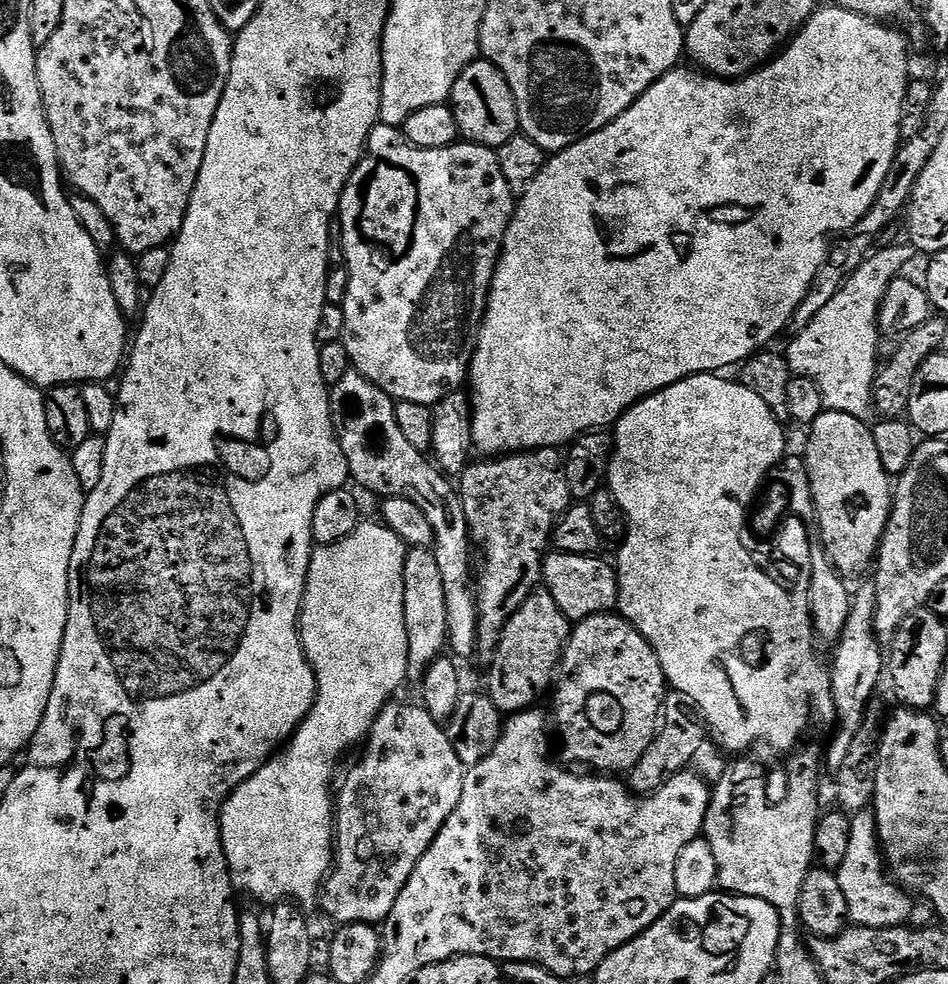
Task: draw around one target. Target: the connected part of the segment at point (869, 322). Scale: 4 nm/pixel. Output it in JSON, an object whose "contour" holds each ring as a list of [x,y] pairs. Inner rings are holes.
{"contour":[[[904,244],[877,247],[866,262],[850,274],[842,290],[834,294],[834,299],[819,312],[818,318],[814,318],[806,330],[791,337],[792,345],[786,349],[788,365],[795,375],[810,378],[810,382],[822,390],[824,406],[829,412],[850,414],[863,421],[873,415],[872,383],[878,371],[876,355],[882,339],[878,314],[890,282],[903,273],[900,271],[914,256],[913,249]]]}

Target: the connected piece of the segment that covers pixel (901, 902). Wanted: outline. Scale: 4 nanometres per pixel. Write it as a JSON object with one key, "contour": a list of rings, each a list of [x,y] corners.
{"contour":[[[873,809],[853,813],[851,834],[844,861],[836,873],[846,897],[849,921],[859,928],[888,929],[907,925],[915,908],[913,897],[888,875],[883,851],[877,834],[877,820]]]}

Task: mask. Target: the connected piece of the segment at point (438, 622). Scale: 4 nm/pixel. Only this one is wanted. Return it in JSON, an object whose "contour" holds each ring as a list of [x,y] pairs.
{"contour":[[[408,548],[404,558],[404,617],[406,618],[406,642],[408,643],[408,680],[423,681],[426,670],[438,659],[445,655],[448,648],[448,619],[446,618],[446,586],[442,586],[442,574],[438,571],[438,558],[432,548]]]}

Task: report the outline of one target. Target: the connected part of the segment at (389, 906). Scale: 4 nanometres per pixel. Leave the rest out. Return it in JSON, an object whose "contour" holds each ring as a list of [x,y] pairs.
{"contour":[[[390,702],[380,711],[378,718],[374,722],[374,726],[368,732],[366,743],[363,745],[363,748],[365,747],[364,757],[349,770],[348,777],[344,780],[344,785],[338,788],[334,796],[335,867],[329,872],[327,880],[324,881],[323,889],[318,897],[318,904],[319,907],[324,907],[325,914],[330,919],[337,920],[335,923],[340,926],[345,924],[383,925],[384,921],[392,915],[394,902],[398,902],[398,894],[402,894],[402,890],[406,886],[410,874],[414,874],[414,870],[418,866],[422,854],[426,854],[426,850],[430,850],[430,846],[434,842],[438,830],[442,830],[446,818],[450,818],[450,814],[454,814],[454,810],[458,806],[458,798],[462,798],[462,782],[464,781],[466,766],[460,761],[458,754],[454,754],[454,746],[450,746],[450,738],[448,737],[445,725],[438,723],[434,718],[430,718],[430,714],[419,703],[396,703]]]}

